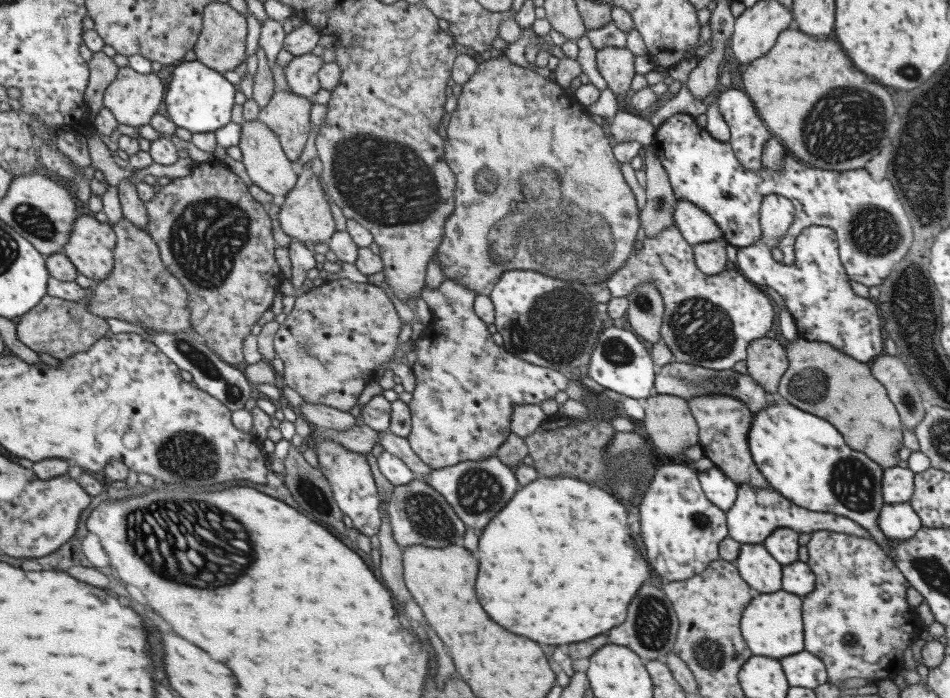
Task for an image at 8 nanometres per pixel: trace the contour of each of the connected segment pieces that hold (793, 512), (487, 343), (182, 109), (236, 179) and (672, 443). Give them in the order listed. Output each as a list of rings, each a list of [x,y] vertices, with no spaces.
[[[738,484],[734,503],[725,512],[728,537],[739,544],[762,544],[765,538],[777,528],[789,528],[793,532],[811,534],[815,531],[830,531],[869,539],[867,532],[847,518],[827,512],[813,512],[801,508],[783,498],[777,491],[767,488],[753,488],[749,484]]]
[[[444,279],[437,288],[425,287],[420,290],[421,298],[432,314],[429,327],[414,341],[416,354],[410,370],[415,377],[411,401],[407,404],[410,412],[410,433],[406,437],[418,459],[432,469],[453,466],[458,462],[478,461],[494,454],[496,448],[510,433],[512,407],[522,404],[538,405],[543,400],[564,391],[569,378],[562,370],[553,370],[529,364],[512,354],[501,345],[495,345],[485,325],[474,314],[475,293],[451,279]]]
[[[197,60],[181,62],[173,70],[169,87],[163,97],[167,118],[176,127],[185,128],[191,134],[214,132],[229,124],[234,92],[234,86],[221,73],[207,68]]]
[[[210,161],[205,163],[193,164],[189,170],[189,174],[185,174],[180,178],[173,178],[166,186],[160,186],[159,190],[145,202],[147,224],[145,231],[153,239],[157,250],[160,254],[160,261],[163,266],[172,274],[179,284],[184,288],[188,296],[188,304],[186,308],[189,310],[190,328],[195,331],[204,343],[228,365],[241,364],[243,362],[243,338],[251,332],[251,326],[256,324],[262,312],[269,309],[271,300],[275,296],[275,292],[283,281],[280,268],[274,259],[274,240],[272,239],[272,226],[269,215],[266,213],[265,205],[259,204],[249,194],[248,187],[242,182],[243,179],[231,172],[230,168],[220,161]]]
[[[652,394],[642,401],[644,407],[643,430],[647,434],[647,440],[668,458],[682,453],[689,446],[698,444],[698,428],[686,401],[678,396],[659,394]]]

